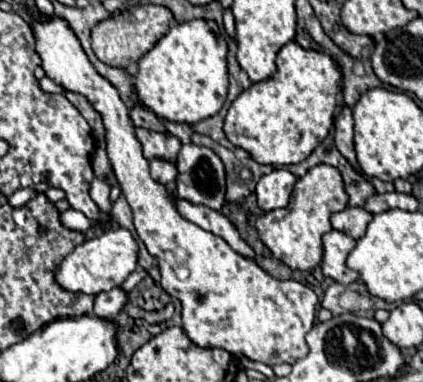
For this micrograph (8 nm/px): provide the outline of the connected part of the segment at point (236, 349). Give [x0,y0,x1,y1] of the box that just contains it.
[31,16,315,366]

